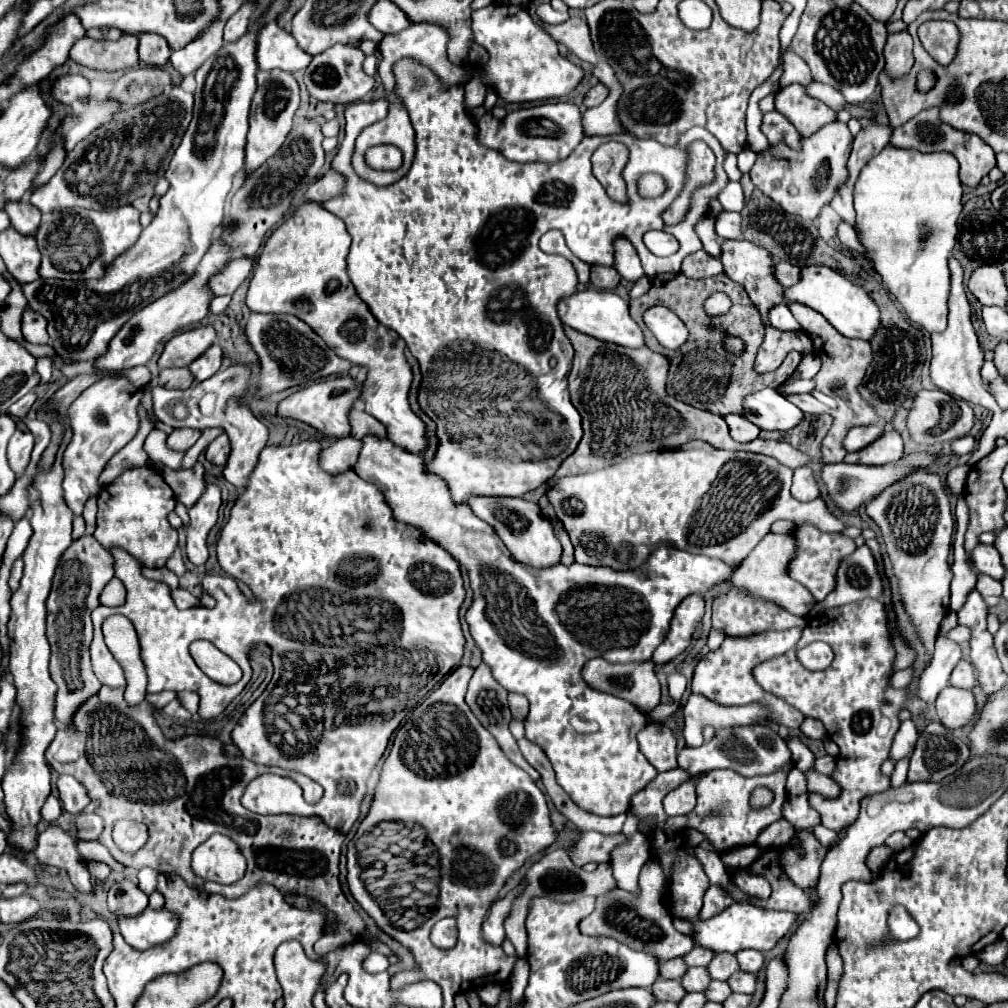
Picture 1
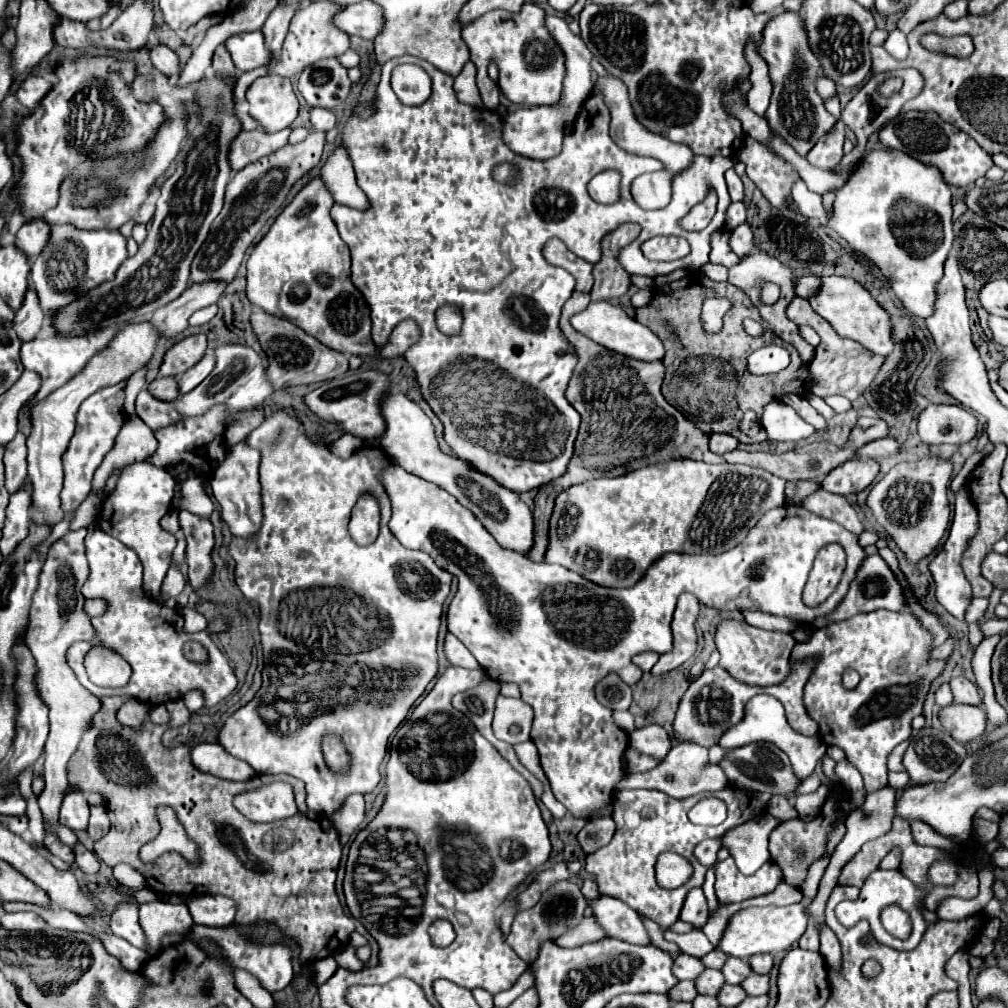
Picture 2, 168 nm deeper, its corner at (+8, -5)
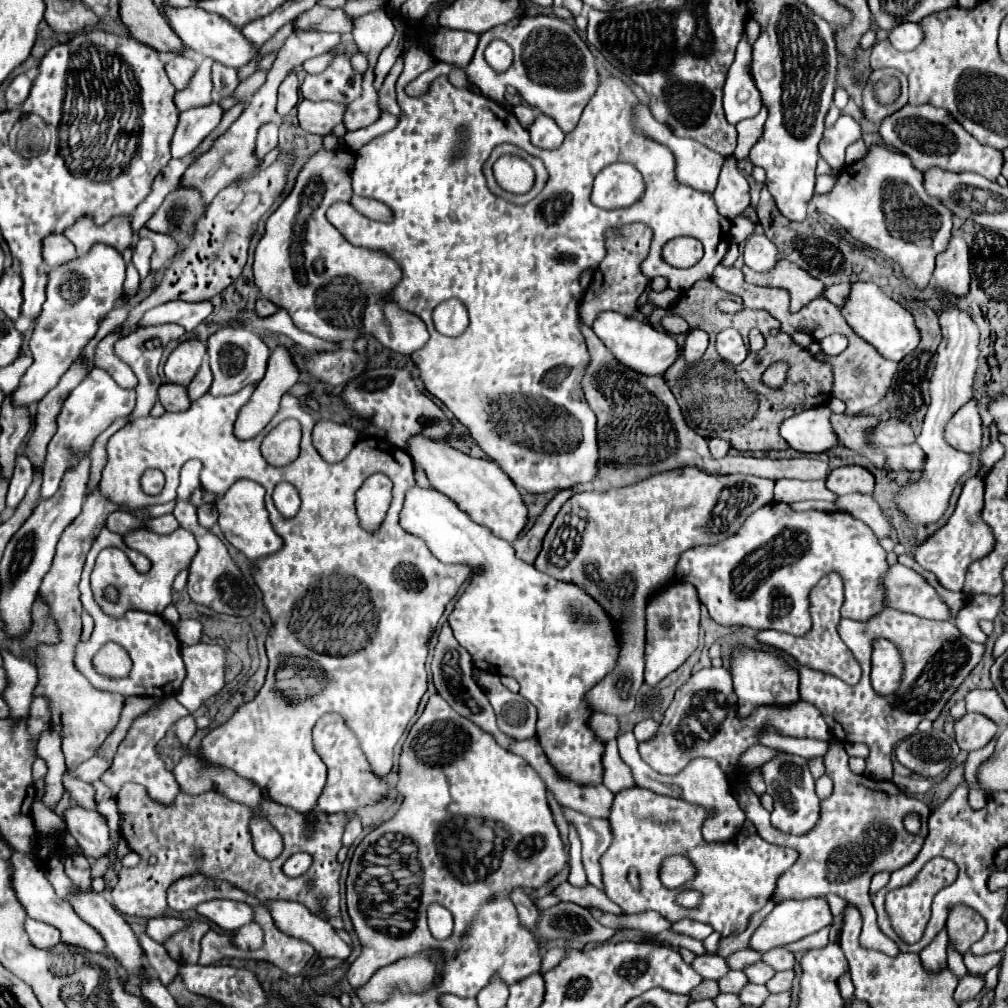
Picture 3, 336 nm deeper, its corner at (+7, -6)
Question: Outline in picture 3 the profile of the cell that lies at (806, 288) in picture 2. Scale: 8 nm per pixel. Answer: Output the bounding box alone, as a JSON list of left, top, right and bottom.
[824,283,850,305]

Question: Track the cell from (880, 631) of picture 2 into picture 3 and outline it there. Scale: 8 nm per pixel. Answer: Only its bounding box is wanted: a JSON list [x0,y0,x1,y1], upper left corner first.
[798,609,984,779]

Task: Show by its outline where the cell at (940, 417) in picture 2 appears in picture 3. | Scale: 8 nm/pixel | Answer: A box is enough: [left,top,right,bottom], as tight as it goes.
[946,399,982,453]

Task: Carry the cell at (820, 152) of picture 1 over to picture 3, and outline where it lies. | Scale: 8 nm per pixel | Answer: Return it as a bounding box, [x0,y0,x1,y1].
[820,115,862,169]

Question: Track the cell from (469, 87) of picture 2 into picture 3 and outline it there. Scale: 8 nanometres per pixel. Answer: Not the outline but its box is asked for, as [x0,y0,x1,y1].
[432,27,478,67]

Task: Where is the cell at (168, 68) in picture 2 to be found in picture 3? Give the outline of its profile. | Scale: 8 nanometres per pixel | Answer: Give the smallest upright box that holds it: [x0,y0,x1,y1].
[166,55,196,91]

